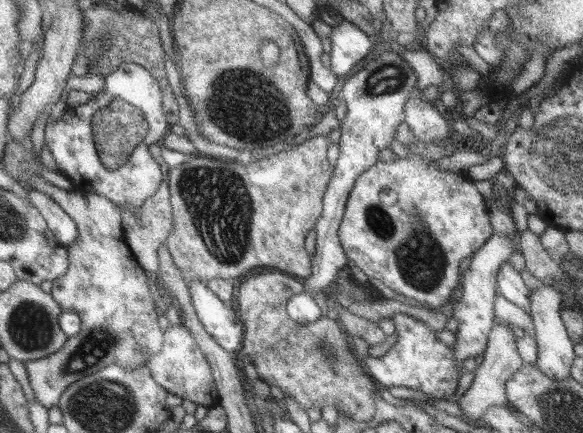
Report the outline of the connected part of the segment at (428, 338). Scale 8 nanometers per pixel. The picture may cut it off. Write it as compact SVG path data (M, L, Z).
M396 314L393 320L398 339L384 355L380 357L369 355L364 359L364 369L368 375L382 388L405 387L438 399L452 396L458 388L460 378L453 347L438 340L437 331L430 329L410 315Z

